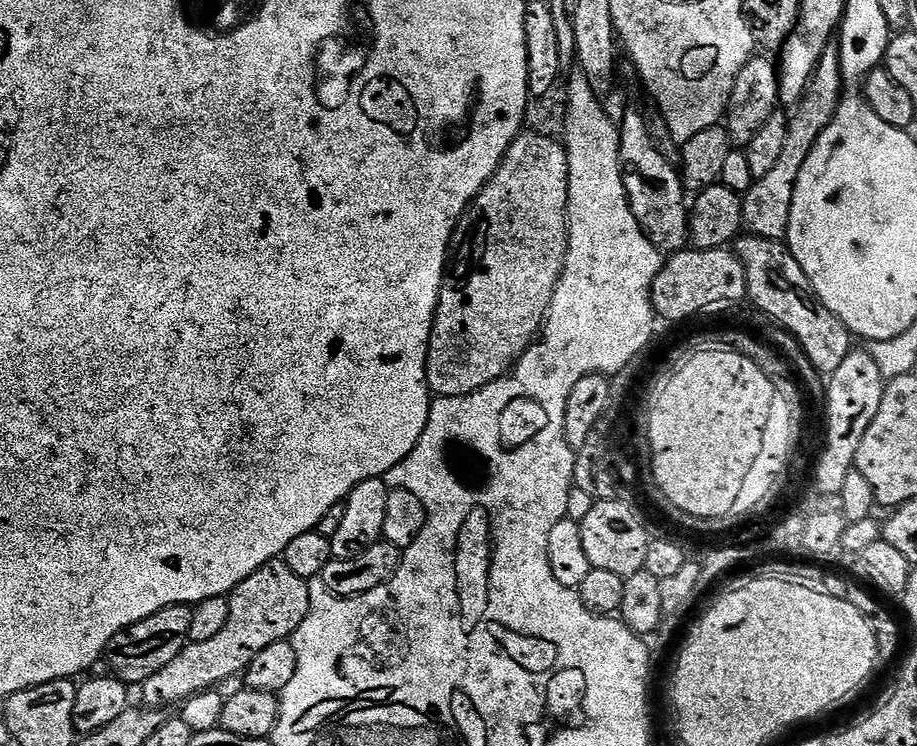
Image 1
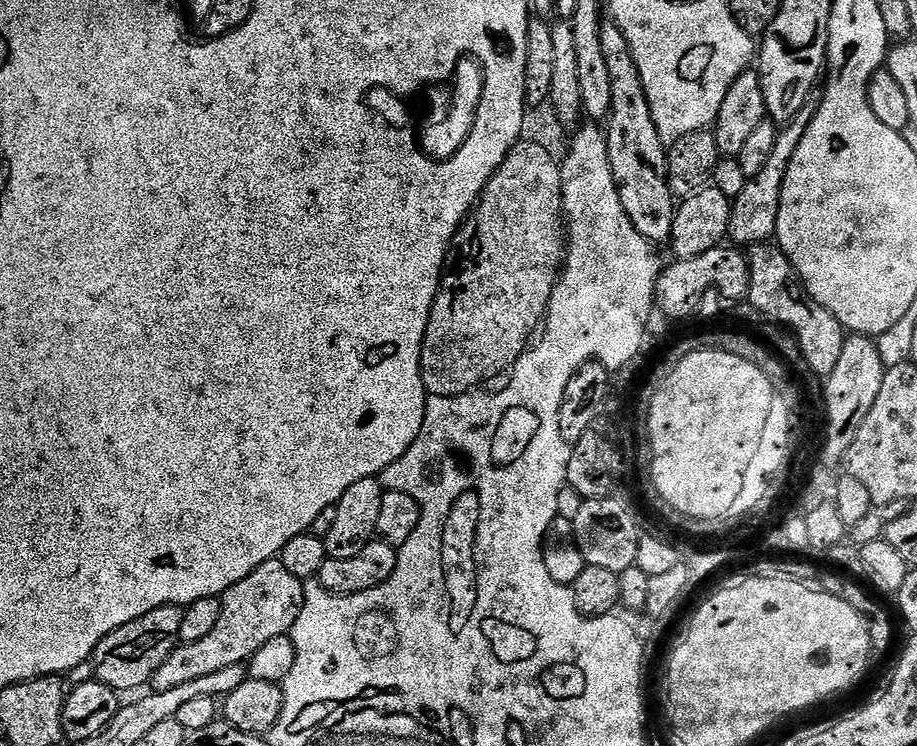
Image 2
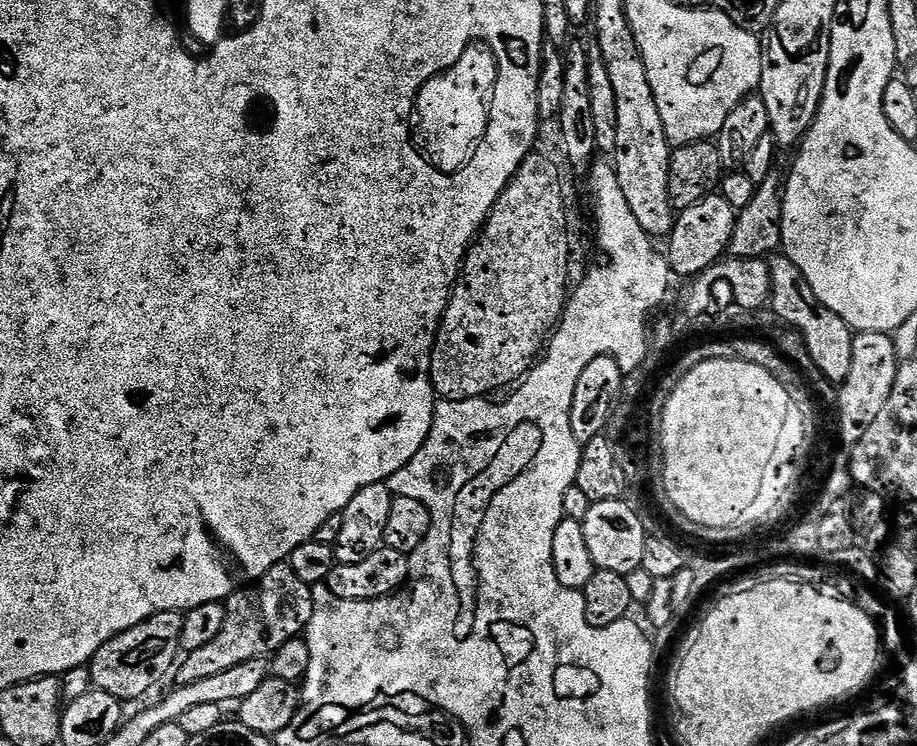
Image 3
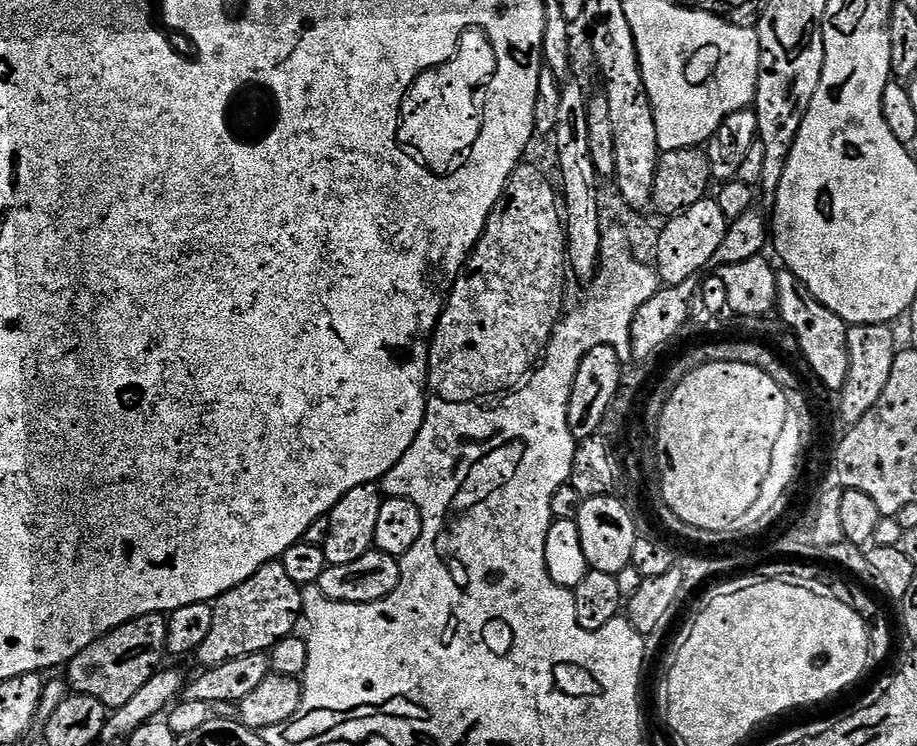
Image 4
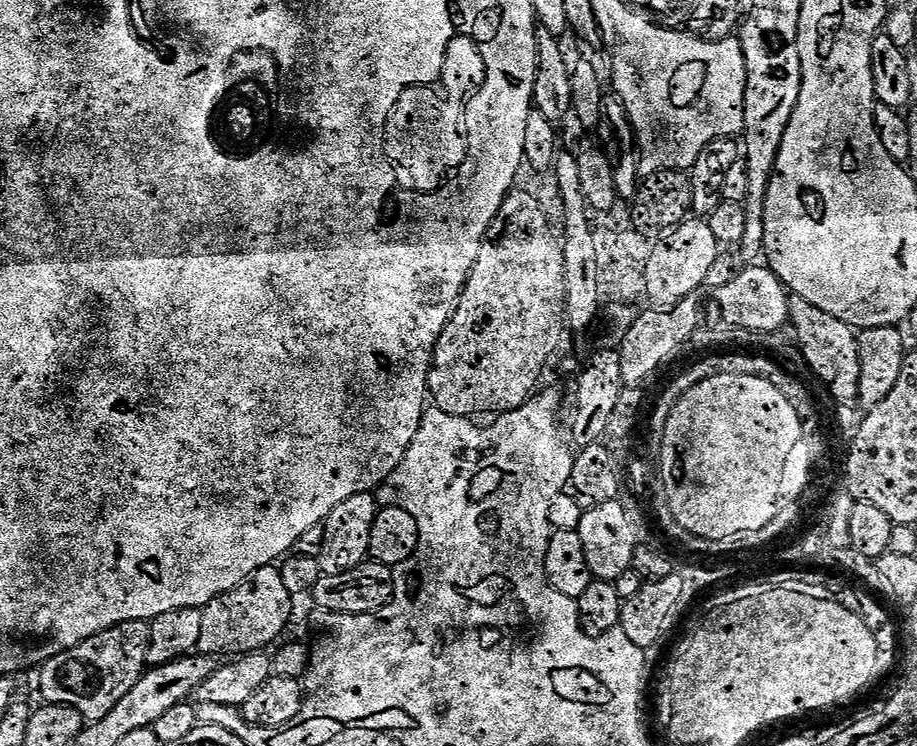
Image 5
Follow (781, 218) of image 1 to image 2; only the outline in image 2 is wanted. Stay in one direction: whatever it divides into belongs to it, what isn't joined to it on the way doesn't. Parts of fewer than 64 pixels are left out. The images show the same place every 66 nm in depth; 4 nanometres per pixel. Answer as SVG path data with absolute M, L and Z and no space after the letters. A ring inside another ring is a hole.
M792 124L778 132L772 154L757 177L749 179L738 198L735 197L731 214L729 239L740 248L749 248L756 244L769 243L776 235L778 212L781 209L781 192L785 176L792 165L793 156L804 138L805 127Z

